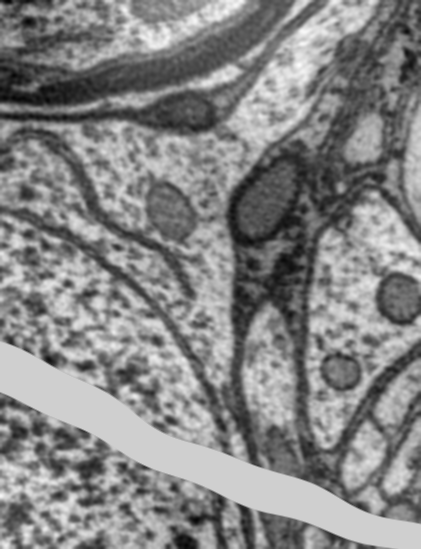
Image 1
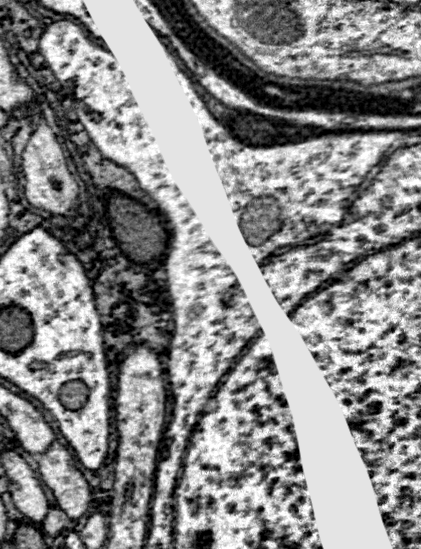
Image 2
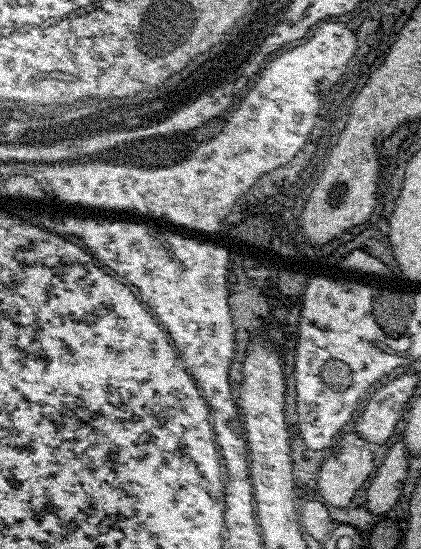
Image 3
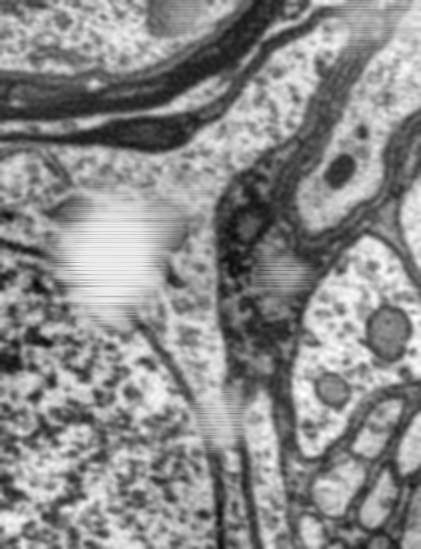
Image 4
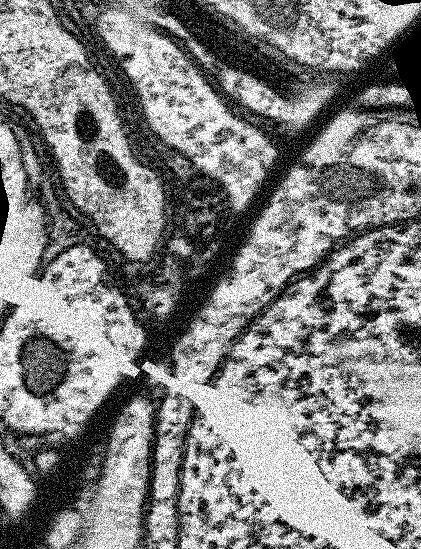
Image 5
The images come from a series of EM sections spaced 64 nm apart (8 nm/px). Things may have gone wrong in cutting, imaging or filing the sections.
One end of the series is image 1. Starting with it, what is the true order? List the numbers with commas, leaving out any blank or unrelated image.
1, 2, 3, 4, 5

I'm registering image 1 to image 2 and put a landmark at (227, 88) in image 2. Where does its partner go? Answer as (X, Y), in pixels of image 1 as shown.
(211, 74)

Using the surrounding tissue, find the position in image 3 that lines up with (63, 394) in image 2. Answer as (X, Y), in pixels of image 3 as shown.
(348, 374)

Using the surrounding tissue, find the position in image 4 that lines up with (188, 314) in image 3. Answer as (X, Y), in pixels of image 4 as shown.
(185, 331)

